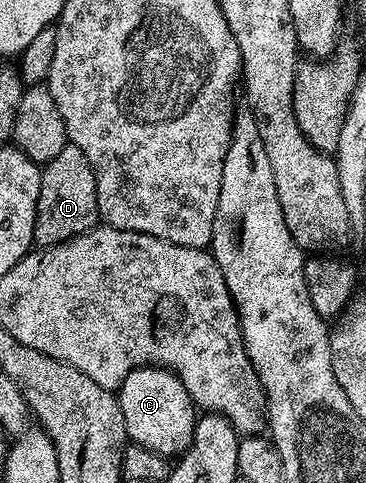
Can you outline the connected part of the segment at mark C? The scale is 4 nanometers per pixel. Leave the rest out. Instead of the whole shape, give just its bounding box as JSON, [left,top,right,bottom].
[116,366,199,456]

